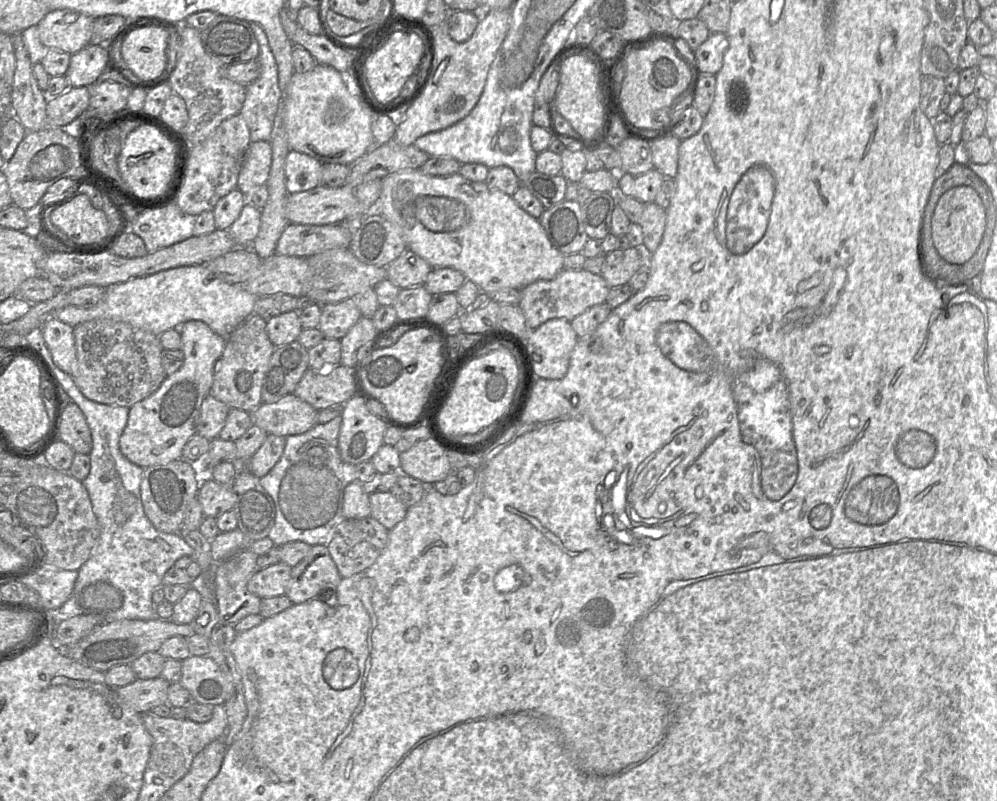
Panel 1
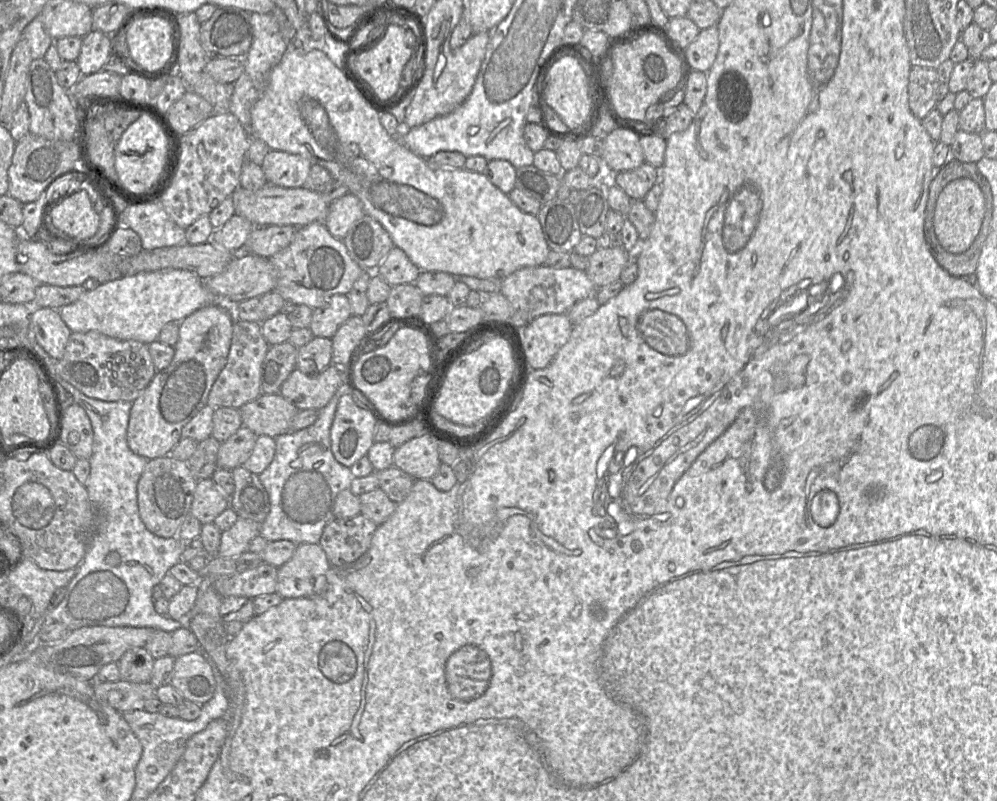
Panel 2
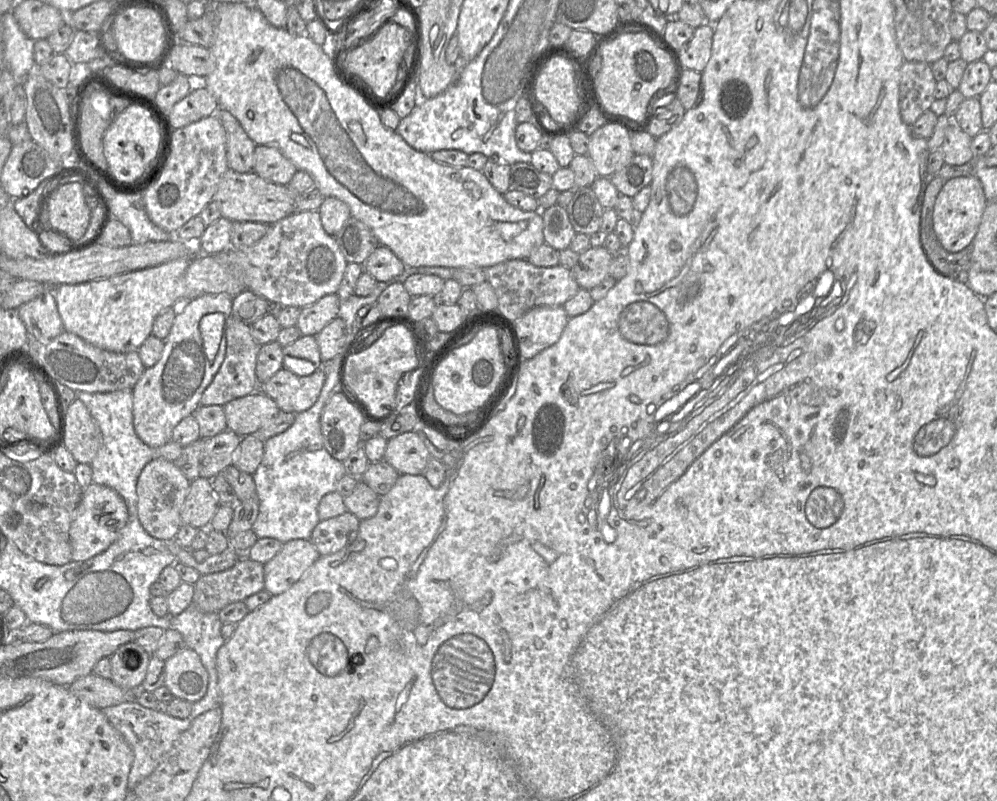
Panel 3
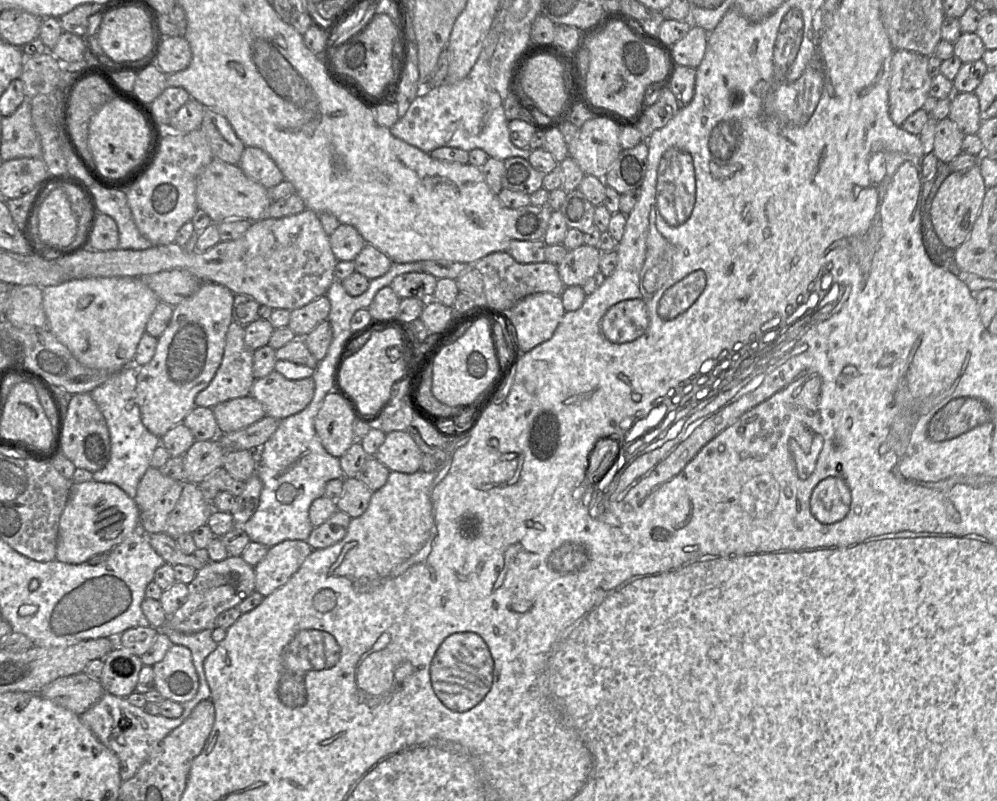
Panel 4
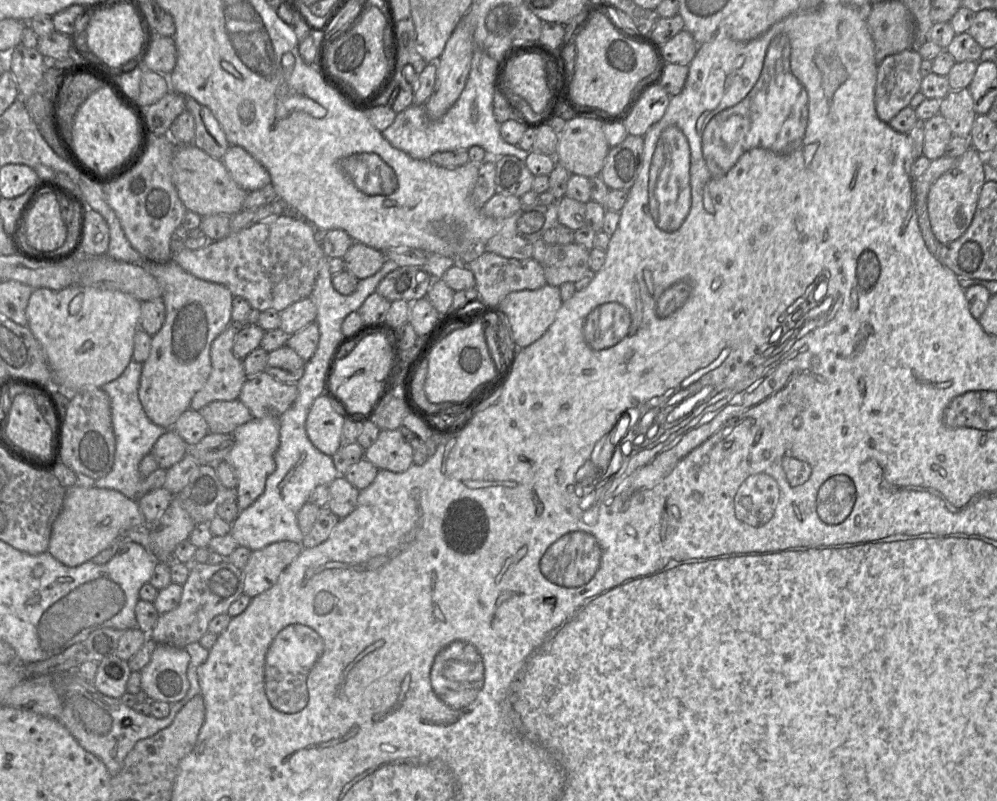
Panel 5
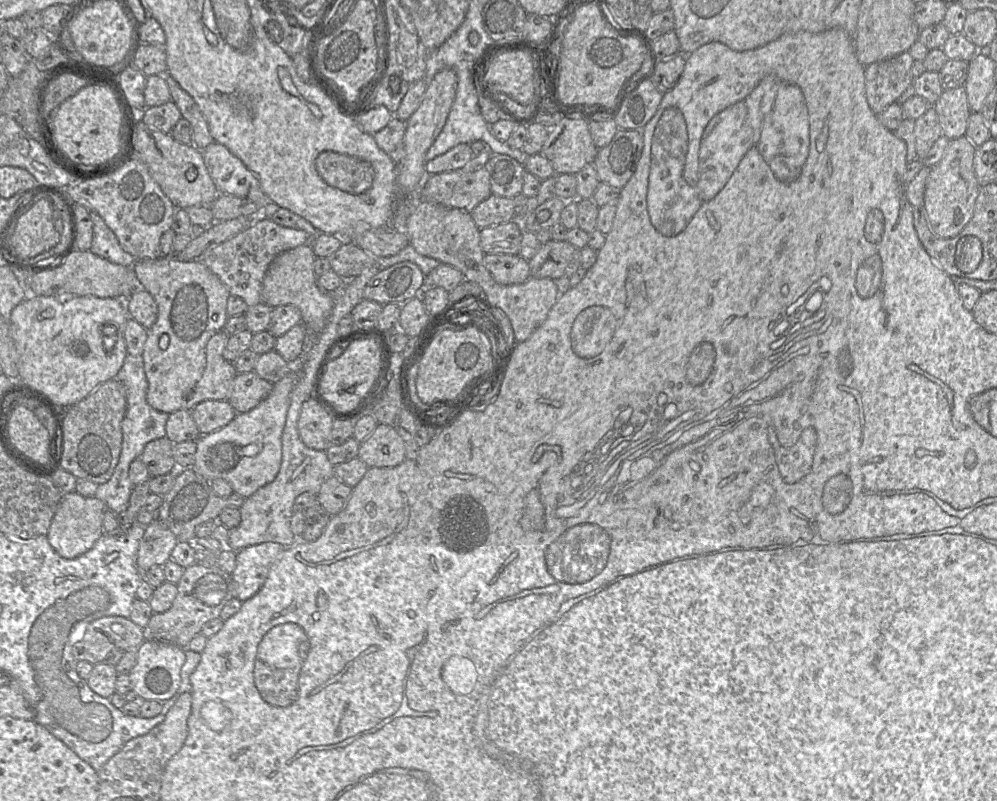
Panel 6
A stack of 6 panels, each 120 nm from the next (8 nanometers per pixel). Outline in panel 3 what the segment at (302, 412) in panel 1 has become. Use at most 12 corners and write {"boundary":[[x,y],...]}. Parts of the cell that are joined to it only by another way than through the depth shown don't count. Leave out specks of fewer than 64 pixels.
{"boundary":[[261,391],[223,405],[227,430],[258,432],[281,410]]}

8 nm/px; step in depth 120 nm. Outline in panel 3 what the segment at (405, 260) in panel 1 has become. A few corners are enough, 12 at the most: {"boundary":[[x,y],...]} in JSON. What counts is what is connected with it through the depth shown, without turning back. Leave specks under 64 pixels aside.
{"boundary":[[381,245],[361,265],[378,282],[391,282],[406,270]]}

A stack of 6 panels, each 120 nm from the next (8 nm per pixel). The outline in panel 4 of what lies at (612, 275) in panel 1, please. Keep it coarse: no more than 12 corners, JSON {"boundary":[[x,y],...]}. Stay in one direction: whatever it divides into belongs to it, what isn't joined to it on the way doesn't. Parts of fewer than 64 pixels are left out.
{"boundary":[[597,246],[568,250],[557,265],[566,286],[600,272]]}

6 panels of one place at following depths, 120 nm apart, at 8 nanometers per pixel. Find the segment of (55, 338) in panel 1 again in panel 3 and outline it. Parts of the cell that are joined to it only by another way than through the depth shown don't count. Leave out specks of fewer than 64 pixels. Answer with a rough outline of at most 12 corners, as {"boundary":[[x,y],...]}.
{"boundary":[[53,289],[17,311],[30,339],[64,331]]}

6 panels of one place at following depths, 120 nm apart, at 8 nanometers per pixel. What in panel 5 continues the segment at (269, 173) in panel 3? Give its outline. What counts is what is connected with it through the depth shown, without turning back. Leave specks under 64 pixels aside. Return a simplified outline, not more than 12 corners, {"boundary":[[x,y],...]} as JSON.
{"boundary":[[238,145],[220,160],[247,192],[271,185],[264,166]]}

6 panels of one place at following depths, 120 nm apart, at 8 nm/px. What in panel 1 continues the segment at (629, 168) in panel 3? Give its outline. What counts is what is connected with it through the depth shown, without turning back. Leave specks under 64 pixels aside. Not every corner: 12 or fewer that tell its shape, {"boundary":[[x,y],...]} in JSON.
{"boundary":[[655,168],[622,173],[617,191],[642,203],[654,202],[663,177]]}

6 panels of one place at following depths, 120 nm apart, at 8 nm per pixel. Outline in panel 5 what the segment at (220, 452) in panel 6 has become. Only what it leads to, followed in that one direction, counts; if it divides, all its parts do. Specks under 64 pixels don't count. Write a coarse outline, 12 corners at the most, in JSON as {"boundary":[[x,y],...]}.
{"boundary":[[277,416],[253,417],[232,434],[224,460],[237,471],[243,510],[276,468]]}

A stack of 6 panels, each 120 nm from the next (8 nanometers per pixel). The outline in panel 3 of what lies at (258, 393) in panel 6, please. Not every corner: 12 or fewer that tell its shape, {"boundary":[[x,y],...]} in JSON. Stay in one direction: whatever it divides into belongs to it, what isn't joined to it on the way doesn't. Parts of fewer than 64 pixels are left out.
{"boundary":[[324,366],[307,376],[283,367],[258,391],[281,411],[316,403]]}

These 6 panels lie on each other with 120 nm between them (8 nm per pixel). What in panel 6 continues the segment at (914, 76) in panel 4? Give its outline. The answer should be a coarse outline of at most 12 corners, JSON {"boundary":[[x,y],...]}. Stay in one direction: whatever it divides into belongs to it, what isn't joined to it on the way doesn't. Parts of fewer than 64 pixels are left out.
{"boundary":[[911,55],[865,66],[865,95],[882,113],[913,84]]}

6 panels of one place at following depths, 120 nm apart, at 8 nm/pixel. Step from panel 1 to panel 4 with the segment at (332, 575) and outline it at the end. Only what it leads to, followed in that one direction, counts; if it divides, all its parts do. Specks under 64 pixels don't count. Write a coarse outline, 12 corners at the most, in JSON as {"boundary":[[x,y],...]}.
{"boundary":[[305,540],[270,547],[254,566],[255,591],[283,586],[311,551]]}

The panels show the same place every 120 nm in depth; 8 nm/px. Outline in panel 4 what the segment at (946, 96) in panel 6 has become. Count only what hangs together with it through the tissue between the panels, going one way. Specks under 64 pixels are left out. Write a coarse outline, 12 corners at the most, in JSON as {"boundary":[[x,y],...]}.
{"boundary":[[974,92],[953,93],[948,118],[975,135],[981,125]]}

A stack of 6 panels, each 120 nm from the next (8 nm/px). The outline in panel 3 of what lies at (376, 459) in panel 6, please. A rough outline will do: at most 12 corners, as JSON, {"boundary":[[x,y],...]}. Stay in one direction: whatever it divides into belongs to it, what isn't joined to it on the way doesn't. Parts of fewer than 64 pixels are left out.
{"boundary":[[416,431],[388,439],[384,460],[423,474],[431,455]]}

